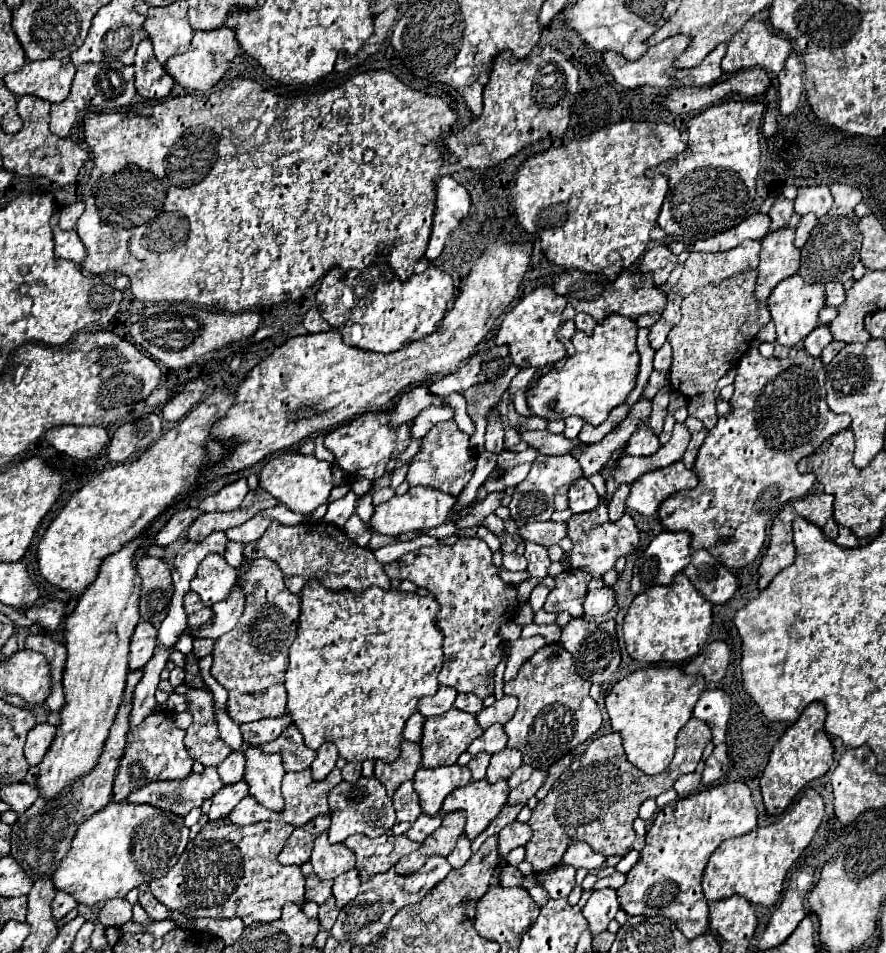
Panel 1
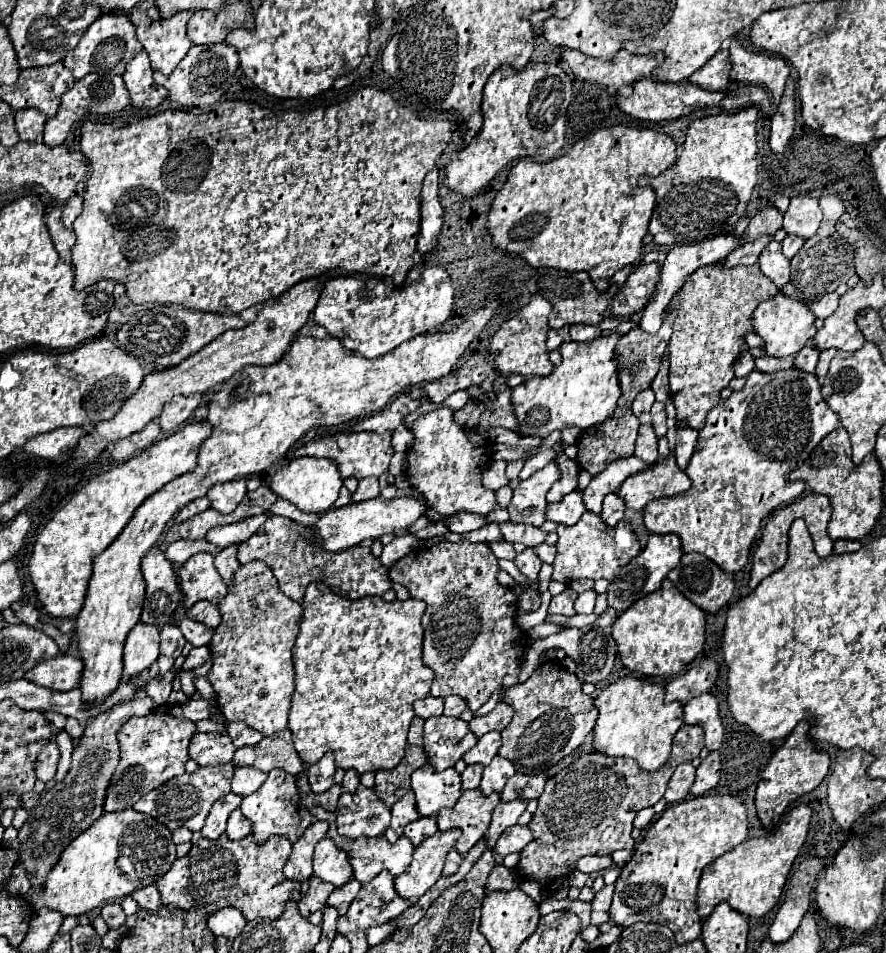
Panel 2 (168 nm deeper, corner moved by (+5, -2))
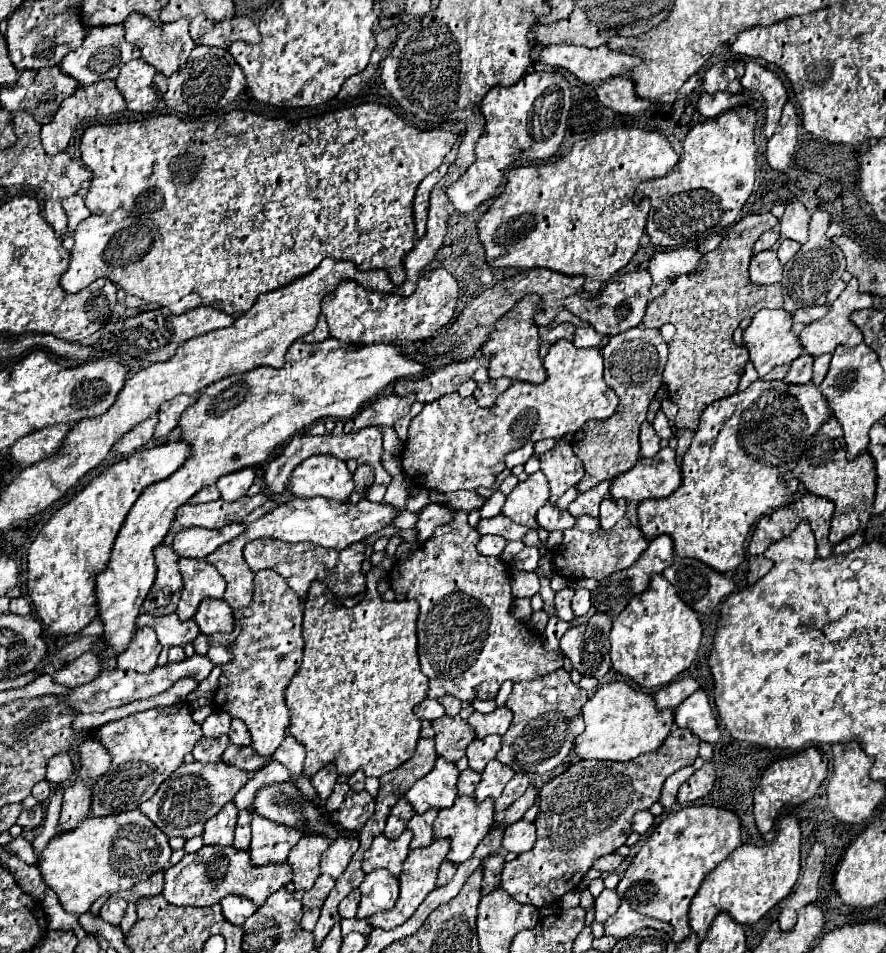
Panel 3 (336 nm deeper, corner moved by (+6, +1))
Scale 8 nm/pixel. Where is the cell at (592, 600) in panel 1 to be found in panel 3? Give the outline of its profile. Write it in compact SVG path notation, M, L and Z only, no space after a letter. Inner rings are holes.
M584 588L576 590L576 594L574 594L574 598L572 598L572 610L574 610L574 614L576 614L576 616L584 616L584 614L590 610L590 606L592 606L590 592L584 590Z

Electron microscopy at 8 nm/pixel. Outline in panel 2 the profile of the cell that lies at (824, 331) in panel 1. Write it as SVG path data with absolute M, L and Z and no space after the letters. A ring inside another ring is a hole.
M803 347L803 349L795 355L795 369L813 373L813 371L815 371L815 365L817 365L817 359L819 359L819 351L817 351L817 349L813 349L813 347Z

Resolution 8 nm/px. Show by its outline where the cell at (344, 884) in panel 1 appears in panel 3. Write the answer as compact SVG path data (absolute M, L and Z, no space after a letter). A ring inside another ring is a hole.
M354 890L350 892L338 906L338 912L342 918L354 918L356 916L356 908L358 908L358 900L360 900L360 892Z

